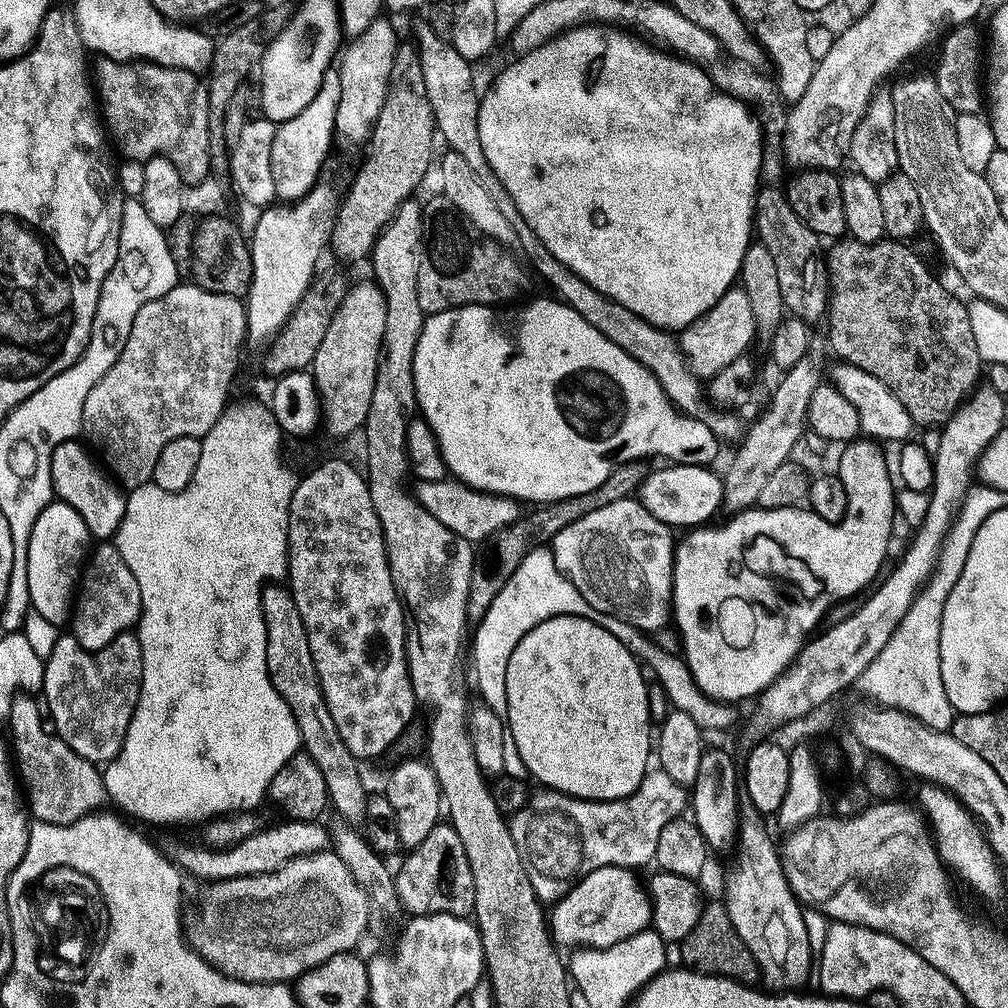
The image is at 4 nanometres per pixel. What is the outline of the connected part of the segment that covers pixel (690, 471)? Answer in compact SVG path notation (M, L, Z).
M680 462L675 466L660 466L656 473L640 488L638 499L644 508L658 518L658 522L673 530L695 530L707 525L716 516L716 511L725 507L724 480L711 467L690 466Z

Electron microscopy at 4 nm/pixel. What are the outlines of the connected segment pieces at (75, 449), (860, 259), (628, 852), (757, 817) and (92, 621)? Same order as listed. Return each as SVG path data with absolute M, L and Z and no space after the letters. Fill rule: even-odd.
M80 442L63 444L55 450L53 490L63 503L78 510L78 514L82 514L82 518L88 525L96 526L104 516L104 532L108 535L105 537L114 538L122 526L127 510L125 493L118 487L117 481L110 478L109 473L101 467L97 457L83 443L81 444Z
M844 238L839 241L840 244L836 249L832 252L832 258L828 260L828 268L830 271L830 313L828 316L828 328L826 328L826 335L828 338L828 342L830 345L831 353L833 352L838 356L836 357L839 361L843 363L849 364L850 366L857 367L859 370L864 370L867 374L872 374L874 378L878 378L878 381L882 382L883 386L889 388L890 391L893 392L894 397L898 398L899 402L902 402L906 410L909 411L910 418L913 420L916 426L922 426L922 424L937 424L937 426L943 426L948 423L949 420L952 419L952 416L958 409L960 409L961 404L964 403L965 400L969 399L970 393L977 387L978 381L976 379L981 378L982 376L982 368L980 372L980 366L982 367L982 359L979 354L979 346L980 342L975 340L974 330L971 329L971 314L969 312L969 305L967 303L962 302L956 296L951 296L950 293L947 292L946 289L940 285L939 280L930 272L929 268L924 265L924 260L919 256L918 253L912 249L912 246L909 246L907 243L901 242L899 240L894 240L891 238L885 238L880 241L879 244L859 244L854 239Z
M652 770L644 777L640 789L625 800L580 800L577 796L540 790L537 796L533 795L527 805L515 813L516 817L511 817L509 829L520 857L528 867L528 877L537 897L544 902L556 902L569 891L570 886L599 868L641 870L648 863L651 865L656 858L662 830L666 830L670 822L681 819L689 808L689 789L674 782L664 771Z
M743 799L738 834L742 854L738 867L726 880L724 905L735 932L758 962L765 985L773 993L790 994L801 991L811 972L813 975L812 940L803 905L793 894L777 845L775 848L762 823L763 817L753 803Z
M104 543L108 544L100 545L97 550L95 547L85 565L72 618L72 627L74 626L74 629L72 629L73 636L75 636L76 641L79 642L83 649L93 654L108 648L118 636L125 635L128 631L131 631L139 623L142 616L140 586L138 586L134 574L126 566L115 543Z

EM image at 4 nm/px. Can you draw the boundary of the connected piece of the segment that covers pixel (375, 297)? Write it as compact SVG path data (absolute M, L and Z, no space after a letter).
M369 282L349 287L336 311L330 331L322 342L322 350L314 358L310 373L316 380L316 388L322 401L322 420L328 432L344 440L361 431L370 414L370 402L374 398L376 375L380 365L380 350L386 334L388 307L379 284Z

